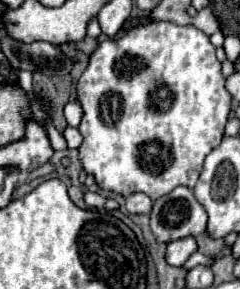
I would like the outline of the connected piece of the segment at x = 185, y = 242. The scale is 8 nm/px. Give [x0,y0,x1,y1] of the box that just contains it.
[166,236,198,266]

